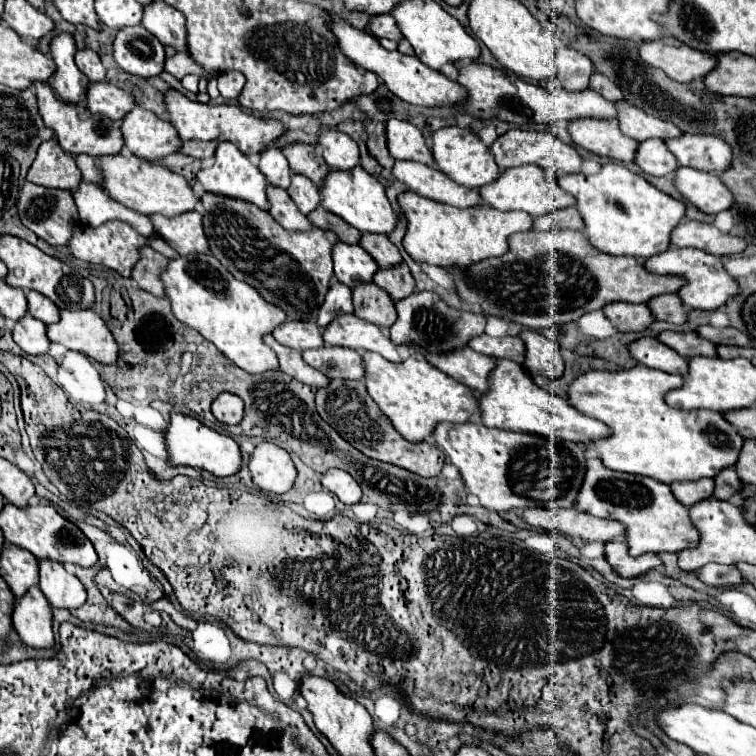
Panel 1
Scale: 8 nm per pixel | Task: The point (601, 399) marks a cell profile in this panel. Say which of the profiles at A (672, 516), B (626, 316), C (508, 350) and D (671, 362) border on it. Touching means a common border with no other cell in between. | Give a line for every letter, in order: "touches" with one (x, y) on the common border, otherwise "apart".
A: touches (630, 472)
B: apart
C: apart
D: touches (661, 370)

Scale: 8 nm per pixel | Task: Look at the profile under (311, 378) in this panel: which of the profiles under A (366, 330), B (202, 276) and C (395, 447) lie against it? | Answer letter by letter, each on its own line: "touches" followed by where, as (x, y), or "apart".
A: apart
B: touches (272, 349)
C: touches (325, 386)

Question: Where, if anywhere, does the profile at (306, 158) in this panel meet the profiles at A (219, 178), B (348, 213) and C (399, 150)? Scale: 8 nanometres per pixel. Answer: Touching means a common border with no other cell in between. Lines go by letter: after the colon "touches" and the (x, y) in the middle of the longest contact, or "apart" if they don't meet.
A: apart
B: touches (325, 178)
C: apart

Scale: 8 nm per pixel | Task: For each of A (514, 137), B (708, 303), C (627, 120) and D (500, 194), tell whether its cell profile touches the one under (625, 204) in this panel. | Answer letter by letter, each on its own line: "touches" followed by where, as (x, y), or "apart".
A: touches (569, 173)
B: touches (658, 253)
C: apart
D: touches (566, 191)

